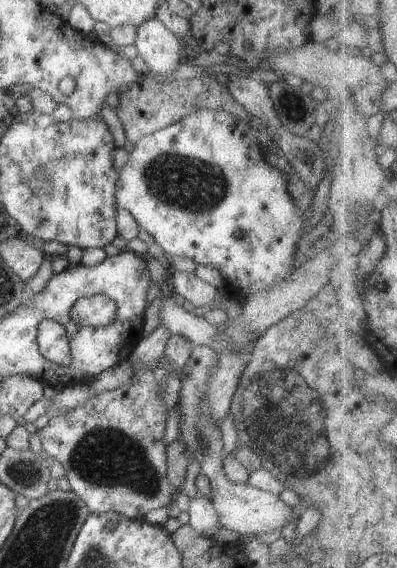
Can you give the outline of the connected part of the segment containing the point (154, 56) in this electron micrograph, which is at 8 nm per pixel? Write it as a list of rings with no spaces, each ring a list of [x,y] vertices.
[[[152,17],[137,27],[135,46],[151,75],[168,77],[181,63],[184,43],[160,19]]]

